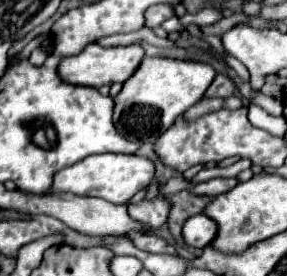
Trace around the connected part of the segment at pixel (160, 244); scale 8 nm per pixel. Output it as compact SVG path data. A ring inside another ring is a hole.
M133 231L133 233L129 233L129 237L131 237L131 241L133 242L133 244L141 250L157 254L177 254L174 246L170 246L170 244L168 244L164 239L156 236L155 234L142 234L137 231Z

